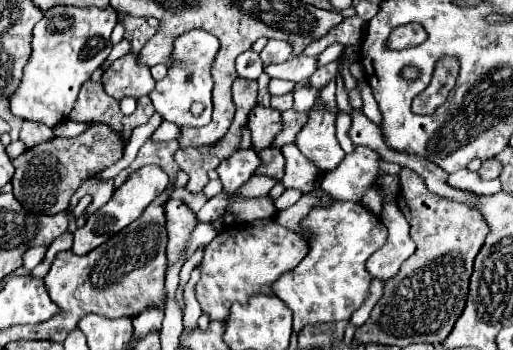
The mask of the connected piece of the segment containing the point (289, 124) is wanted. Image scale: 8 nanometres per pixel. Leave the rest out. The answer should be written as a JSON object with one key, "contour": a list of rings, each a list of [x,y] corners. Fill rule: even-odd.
{"contour":[[[294,109],[284,111],[284,113],[282,113],[282,129],[280,129],[280,133],[276,135],[276,139],[274,139],[272,145],[278,147],[278,149],[282,149],[284,145],[294,143],[298,131],[302,129],[302,125],[304,125],[306,121],[308,121],[308,113],[296,113]]]}

